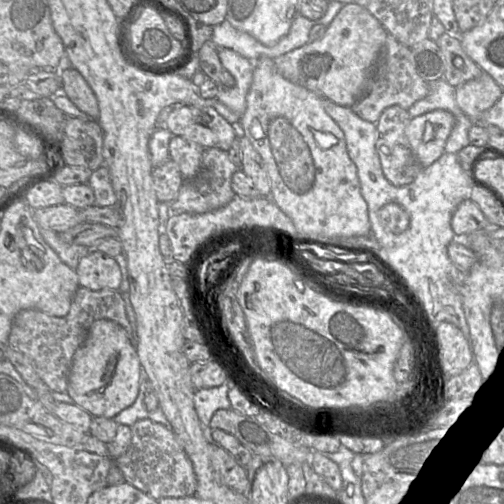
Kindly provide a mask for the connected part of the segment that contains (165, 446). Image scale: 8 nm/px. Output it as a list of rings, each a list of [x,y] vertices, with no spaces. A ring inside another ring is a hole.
[[[149,419],[136,421],[131,427],[131,442],[126,452],[114,461],[124,481],[155,500],[191,497],[196,493],[193,466],[170,427]]]

